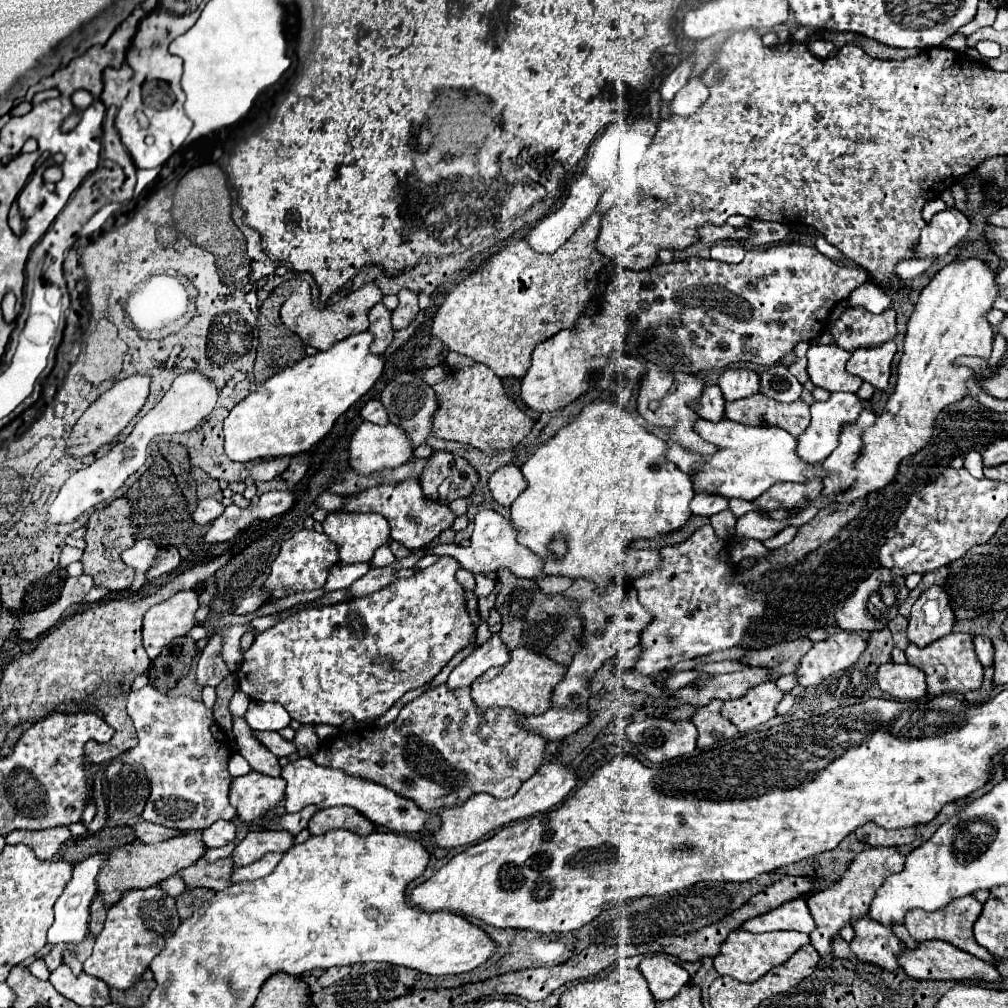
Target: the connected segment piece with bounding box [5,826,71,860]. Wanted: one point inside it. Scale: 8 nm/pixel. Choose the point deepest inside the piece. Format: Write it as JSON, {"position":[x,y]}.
{"position":[47,843]}

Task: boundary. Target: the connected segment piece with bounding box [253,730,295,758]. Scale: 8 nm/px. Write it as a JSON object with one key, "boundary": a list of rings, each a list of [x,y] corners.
{"boundary":[[[257,730],[253,732],[253,736],[263,744],[263,746],[267,746],[277,758],[281,758],[281,756],[289,756],[289,754],[293,754],[295,752],[295,744],[293,742],[287,742],[287,740],[283,740],[277,732],[265,732],[265,734],[257,734]]]}

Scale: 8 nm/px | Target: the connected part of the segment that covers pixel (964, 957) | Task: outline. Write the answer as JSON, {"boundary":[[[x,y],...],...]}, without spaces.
{"boundary":[[[941,940],[921,942],[915,950],[903,952],[899,956],[899,966],[915,980],[983,980],[983,982],[1001,980],[1001,974],[995,970],[993,964],[983,962],[959,948],[953,948],[949,942],[941,942]]]}

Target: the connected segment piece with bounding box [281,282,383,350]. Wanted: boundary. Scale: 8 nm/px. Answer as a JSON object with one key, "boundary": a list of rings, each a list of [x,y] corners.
{"boundary":[[[301,282],[301,286],[285,300],[285,304],[281,306],[281,322],[293,330],[295,334],[299,334],[299,338],[317,348],[317,350],[327,350],[331,348],[335,342],[351,336],[351,334],[357,334],[357,332],[365,332],[369,328],[369,310],[381,302],[383,294],[379,290],[379,286],[375,282],[367,282],[363,284],[359,290],[347,294],[345,298],[341,298],[337,304],[329,306],[329,308],[315,308],[313,306],[313,300],[311,300],[311,286],[307,282]]]}

